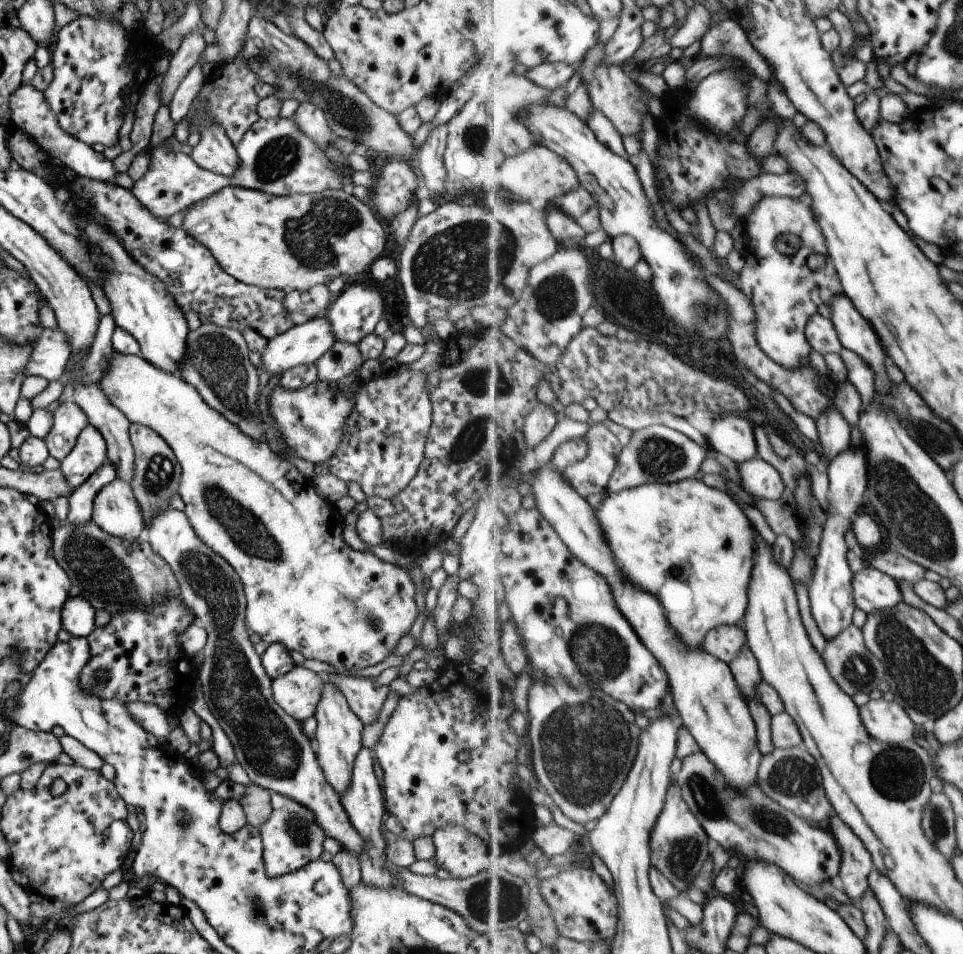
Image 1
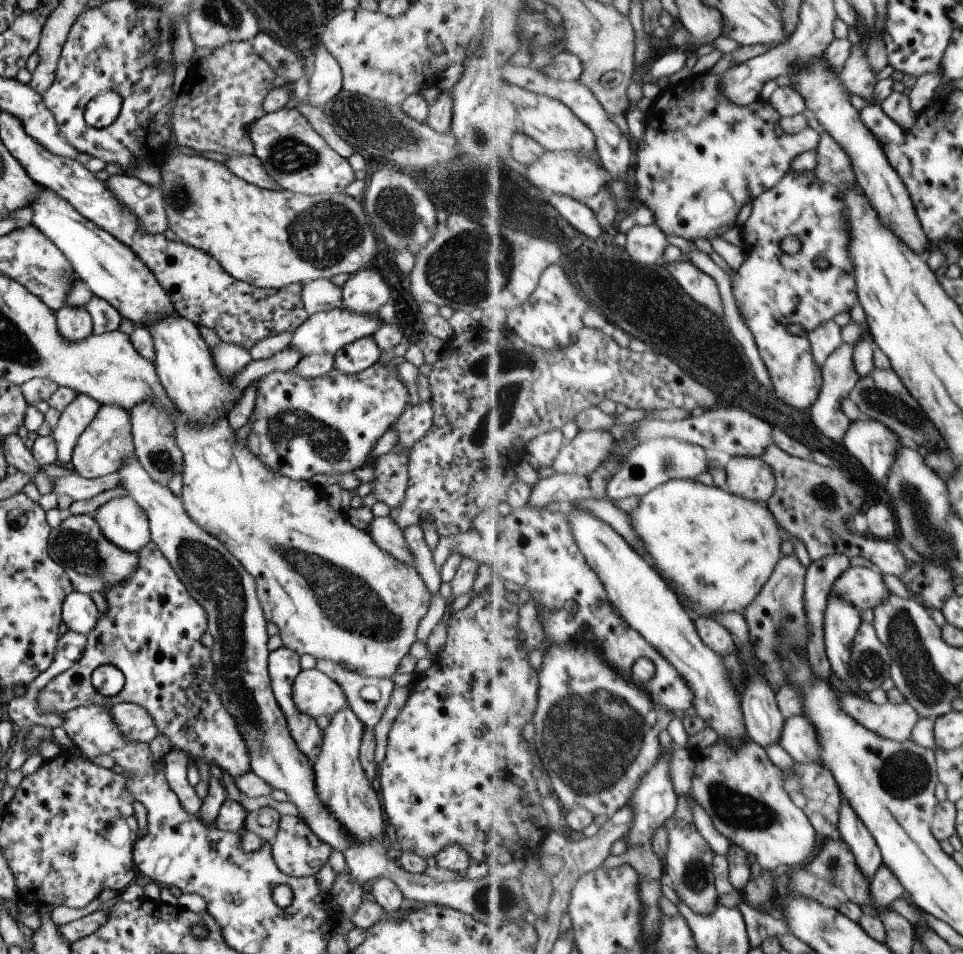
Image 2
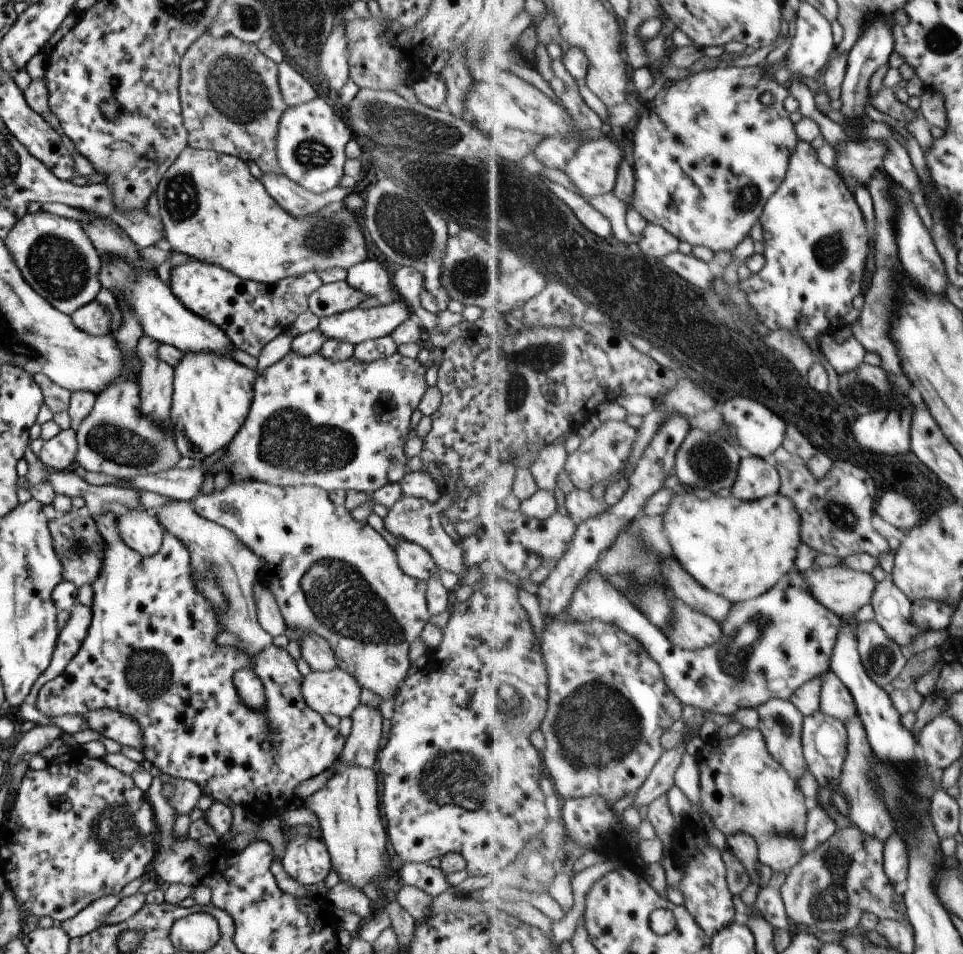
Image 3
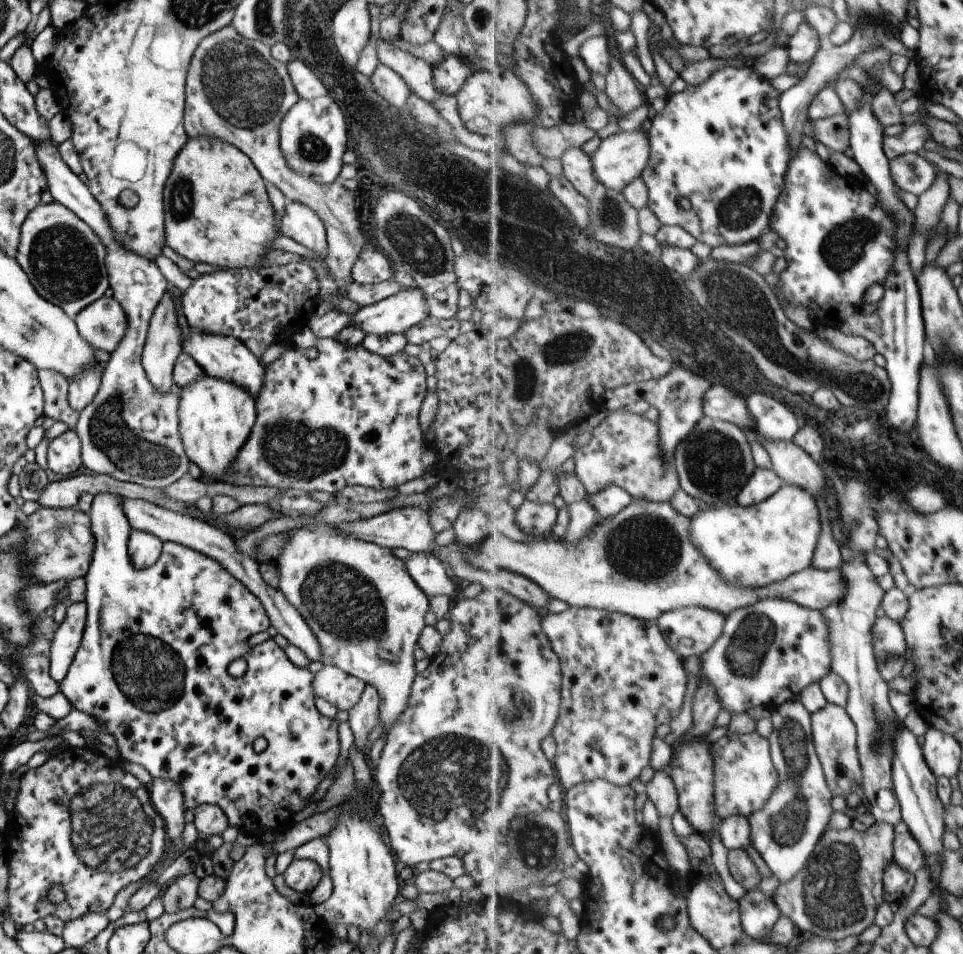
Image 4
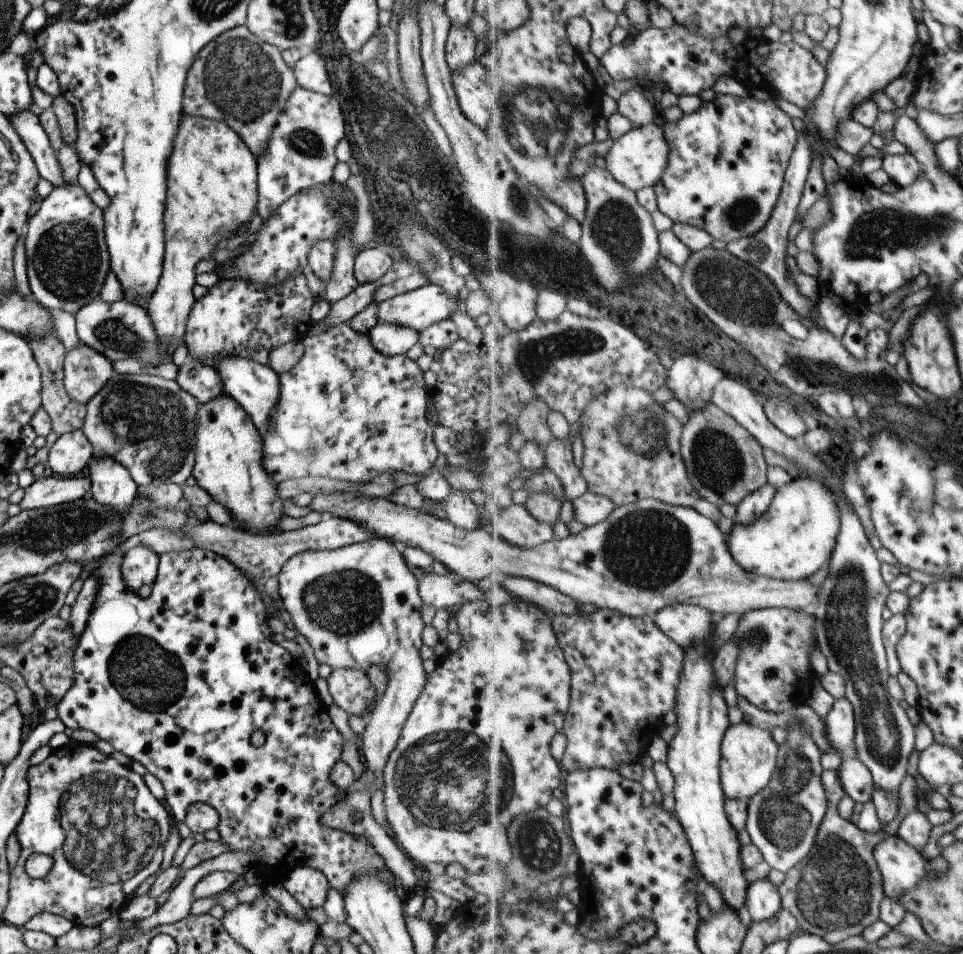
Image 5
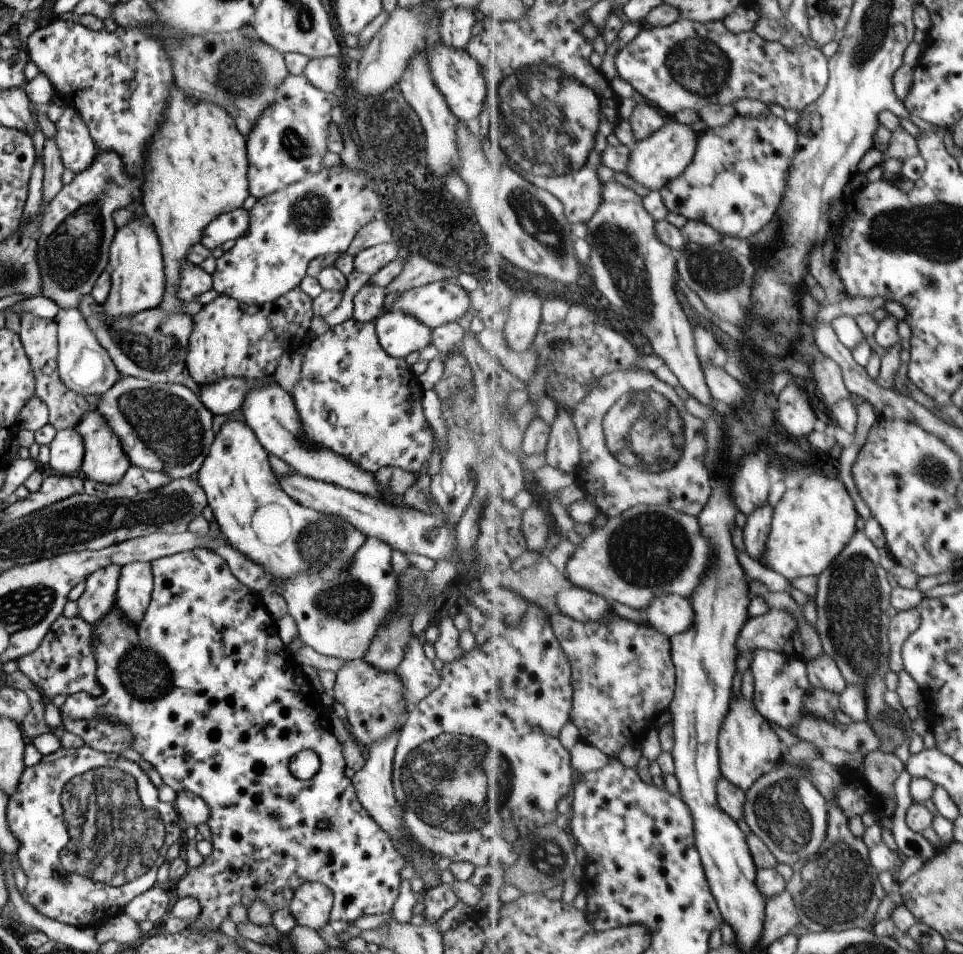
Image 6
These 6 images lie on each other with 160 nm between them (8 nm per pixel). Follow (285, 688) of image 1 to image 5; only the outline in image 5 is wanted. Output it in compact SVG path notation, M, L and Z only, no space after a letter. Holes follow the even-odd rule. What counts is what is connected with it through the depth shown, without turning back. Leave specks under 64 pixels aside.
M332 669L326 684L332 703L348 715L361 716L376 701L375 689L363 669Z

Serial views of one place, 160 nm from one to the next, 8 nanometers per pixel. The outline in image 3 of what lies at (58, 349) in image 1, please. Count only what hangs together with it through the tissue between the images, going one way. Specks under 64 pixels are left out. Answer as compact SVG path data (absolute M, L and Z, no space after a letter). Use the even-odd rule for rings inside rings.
M97 301L88 302L85 306L79 307L70 315L75 328L89 333L93 336L105 336L111 334L109 329L109 312Z

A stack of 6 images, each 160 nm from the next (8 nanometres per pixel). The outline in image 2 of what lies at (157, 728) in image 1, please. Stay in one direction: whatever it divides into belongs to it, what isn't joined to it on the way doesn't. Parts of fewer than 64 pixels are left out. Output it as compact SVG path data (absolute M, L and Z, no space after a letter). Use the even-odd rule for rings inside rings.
M119 703L109 708L109 714L121 736L129 743L149 743L158 732L148 714L136 704Z

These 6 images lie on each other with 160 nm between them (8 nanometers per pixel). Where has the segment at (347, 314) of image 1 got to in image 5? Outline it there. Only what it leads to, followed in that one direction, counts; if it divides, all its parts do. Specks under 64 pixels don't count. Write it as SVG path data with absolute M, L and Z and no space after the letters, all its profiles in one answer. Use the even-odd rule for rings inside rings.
M382 247L358 251L352 262L352 273L358 283L370 283L381 278L391 268L393 260Z

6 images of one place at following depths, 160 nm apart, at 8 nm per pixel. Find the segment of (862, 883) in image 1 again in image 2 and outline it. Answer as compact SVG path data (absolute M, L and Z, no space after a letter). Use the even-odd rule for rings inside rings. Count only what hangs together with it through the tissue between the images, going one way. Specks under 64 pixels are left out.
M847 798L842 802L840 823L838 824L840 836L851 847L860 869L871 881L879 868L881 868L881 865L884 864L881 847L876 841L872 830L865 826L865 822L859 818L859 814L847 802Z

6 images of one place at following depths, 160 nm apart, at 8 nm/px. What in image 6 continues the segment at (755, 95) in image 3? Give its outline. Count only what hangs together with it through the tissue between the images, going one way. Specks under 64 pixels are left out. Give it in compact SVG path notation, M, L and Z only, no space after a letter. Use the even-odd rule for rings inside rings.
M768 113L766 117L759 119L745 119L741 115L735 114L735 117L724 127L711 127L707 131L698 133L698 151L696 152L696 158L693 164L690 165L687 171L680 176L679 179L672 180L667 187L663 187L660 190L663 200L667 205L667 208L672 213L680 214L690 220L702 220L707 224L710 224L713 228L716 228L723 236L737 237L741 240L747 240L750 237L756 235L759 231L763 231L769 223L773 222L777 218L778 210L781 201L784 199L784 192L788 186L788 176L791 174L791 166L794 161L798 144L799 130L797 127L789 126L785 122L785 118L778 118L773 114Z

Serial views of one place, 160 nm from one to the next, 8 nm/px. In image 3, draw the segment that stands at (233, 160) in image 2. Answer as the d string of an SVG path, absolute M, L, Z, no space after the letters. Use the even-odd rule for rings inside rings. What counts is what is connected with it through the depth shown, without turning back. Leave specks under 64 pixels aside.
M263 173L260 180L270 197L294 219L308 217L331 202L343 201L351 188L333 187L322 193L312 193L285 175Z

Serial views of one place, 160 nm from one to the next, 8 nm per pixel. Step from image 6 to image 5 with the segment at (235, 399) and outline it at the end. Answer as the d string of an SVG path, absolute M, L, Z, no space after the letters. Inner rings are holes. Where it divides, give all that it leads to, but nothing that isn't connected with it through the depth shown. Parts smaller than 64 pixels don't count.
M187 358L183 365L178 367L174 381L201 405L224 394L223 383L217 371L191 358Z

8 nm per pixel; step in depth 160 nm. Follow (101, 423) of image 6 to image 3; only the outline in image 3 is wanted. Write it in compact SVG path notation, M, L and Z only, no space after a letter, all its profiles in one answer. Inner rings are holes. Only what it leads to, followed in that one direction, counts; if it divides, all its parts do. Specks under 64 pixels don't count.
M104 512L93 518L96 531L102 538L104 549L102 552L102 563L97 578L90 584L92 588L92 599L90 602L91 618L86 635L83 637L75 656L69 660L65 670L59 676L52 677L39 687L36 698L36 707L48 717L58 717L67 713L81 715L97 709L111 709L134 719L139 725L141 732L142 747L139 751L151 766L155 766L161 774L167 774L173 778L189 779L200 788L201 795L207 795L213 802L229 806L239 804L243 811L255 812L255 816L261 822L269 817L279 816L295 798L294 789L304 780L323 772L331 767L337 760L344 745L344 738L337 734L335 727L329 727L313 709L305 704L300 689L303 677L295 667L295 661L289 656L285 649L275 647L274 644L267 645L255 656L250 657L238 651L235 647L219 645L216 636L223 631L218 616L212 604L197 592L196 584L192 579L192 568L189 555L181 541L167 531L163 531L162 543L159 550L148 557L139 556L122 541L116 527L116 516L112 512ZM248 668L257 675L261 681L265 702L261 712L250 709L237 694L237 689L232 683L232 674L239 669ZM262 741L268 741L270 747L264 751L260 747Z

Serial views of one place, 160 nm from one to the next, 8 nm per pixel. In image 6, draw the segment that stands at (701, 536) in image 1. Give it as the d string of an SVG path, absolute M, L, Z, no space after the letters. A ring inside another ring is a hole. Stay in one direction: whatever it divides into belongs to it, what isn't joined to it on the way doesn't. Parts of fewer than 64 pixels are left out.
M815 472L800 481L800 484L786 489L781 500L775 507L772 522L772 534L768 538L766 558L761 562L763 566L780 573L787 580L795 580L799 576L816 576L828 570L852 542L856 535L859 512L855 508L855 500L851 498L849 490L838 476L824 476Z

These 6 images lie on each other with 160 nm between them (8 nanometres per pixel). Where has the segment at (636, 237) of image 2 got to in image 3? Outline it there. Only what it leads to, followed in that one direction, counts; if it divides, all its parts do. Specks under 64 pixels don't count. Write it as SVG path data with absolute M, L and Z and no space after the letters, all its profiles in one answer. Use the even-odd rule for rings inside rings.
M648 224L640 237L638 245L643 253L661 260L668 254L677 252L682 241L663 226L654 224Z

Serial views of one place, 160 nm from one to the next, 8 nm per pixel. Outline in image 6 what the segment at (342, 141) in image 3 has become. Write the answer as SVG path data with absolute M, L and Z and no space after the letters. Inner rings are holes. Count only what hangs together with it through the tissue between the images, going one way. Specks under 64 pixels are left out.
M287 74L276 86L274 97L269 106L265 106L260 117L255 120L246 134L246 181L248 195L258 199L260 196L281 190L284 186L301 180L305 175L320 171L323 167L321 157L325 154L327 125L331 122L329 111L340 104L337 93L324 93L315 88L304 76Z

